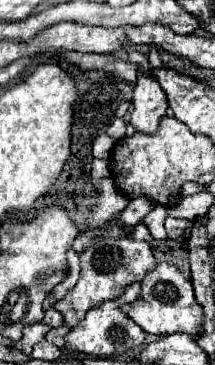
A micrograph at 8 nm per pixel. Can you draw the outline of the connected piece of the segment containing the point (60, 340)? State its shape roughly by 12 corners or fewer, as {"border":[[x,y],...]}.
{"border":[[66,325],[50,329],[46,341],[64,349],[64,337],[70,331]]}

